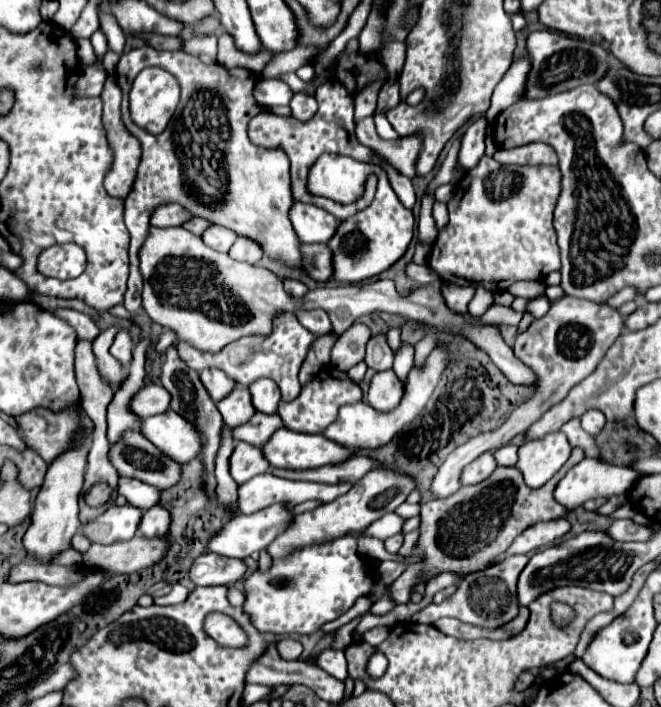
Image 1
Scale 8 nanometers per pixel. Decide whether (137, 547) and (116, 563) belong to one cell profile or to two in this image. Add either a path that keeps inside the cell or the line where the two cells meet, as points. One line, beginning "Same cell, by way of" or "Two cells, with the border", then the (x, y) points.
Same cell, by way of (126, 557)

